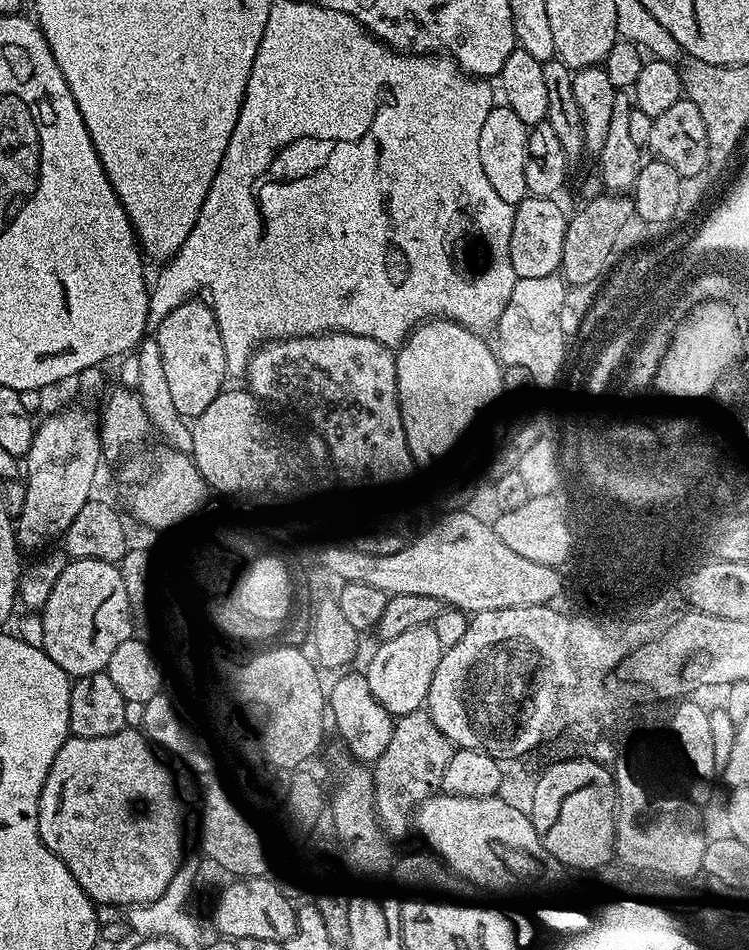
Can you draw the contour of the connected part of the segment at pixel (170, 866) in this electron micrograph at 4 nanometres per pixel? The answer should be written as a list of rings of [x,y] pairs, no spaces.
[[[121,730],[106,738],[90,738],[89,740],[81,736],[69,735],[58,750],[58,754],[46,774],[46,782],[42,786],[42,794],[40,795],[40,809],[38,810],[38,830],[42,842],[64,863],[66,870],[70,870],[74,882],[81,887],[81,890],[92,900],[93,904],[97,906],[117,904],[121,910],[149,904],[162,898],[166,886],[170,886],[170,878],[174,878],[174,874],[182,866],[180,855],[184,852],[184,828],[180,825],[180,804],[176,801],[176,788],[172,785],[172,776],[160,765],[156,758],[157,753],[143,735],[136,730],[128,731]]]

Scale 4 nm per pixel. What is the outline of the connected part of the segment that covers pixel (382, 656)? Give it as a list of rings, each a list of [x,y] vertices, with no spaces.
[[[431,624],[414,626],[398,638],[377,643],[376,653],[366,667],[370,688],[377,700],[388,710],[393,718],[408,716],[425,707],[430,684],[434,682],[434,672],[444,653],[442,642],[438,642],[438,633]]]

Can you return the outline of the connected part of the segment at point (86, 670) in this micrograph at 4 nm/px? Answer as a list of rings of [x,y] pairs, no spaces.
[[[69,559],[39,613],[39,643],[45,654],[69,678],[105,671],[110,654],[114,654],[121,640],[125,639],[124,620],[126,624],[128,611],[126,586],[122,582],[119,567],[113,561]]]

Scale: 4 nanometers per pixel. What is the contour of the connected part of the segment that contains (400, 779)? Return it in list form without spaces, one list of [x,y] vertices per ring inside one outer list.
[[[431,722],[423,723],[406,725],[404,736],[395,730],[386,750],[374,763],[376,812],[380,815],[384,833],[393,841],[400,840],[408,831],[413,831],[418,805],[441,791],[442,774],[446,774],[446,766],[454,751],[454,746],[438,726]]]

